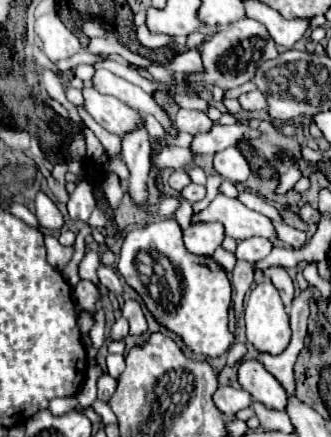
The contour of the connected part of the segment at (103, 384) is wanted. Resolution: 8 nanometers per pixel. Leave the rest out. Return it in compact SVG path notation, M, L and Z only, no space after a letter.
M103 372L99 376L99 380L97 380L97 398L103 400L103 402L109 402L109 398L115 392L115 388L117 388L117 380L111 378L107 372Z

